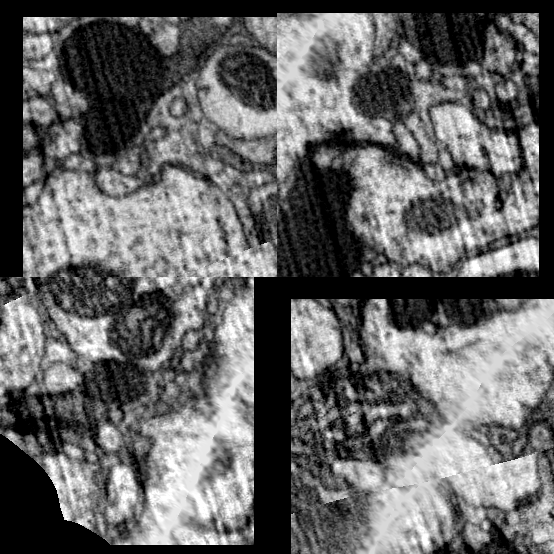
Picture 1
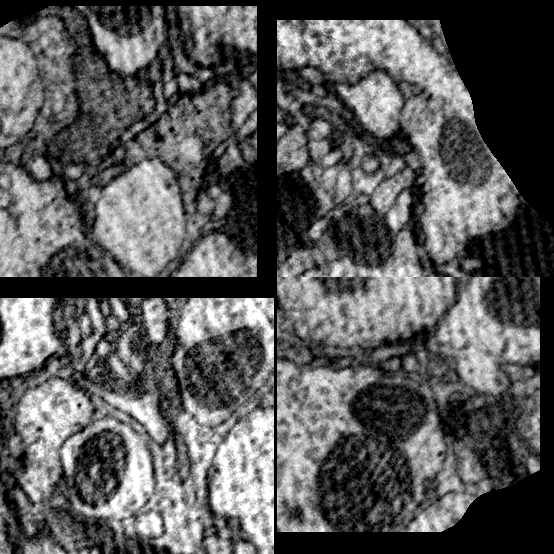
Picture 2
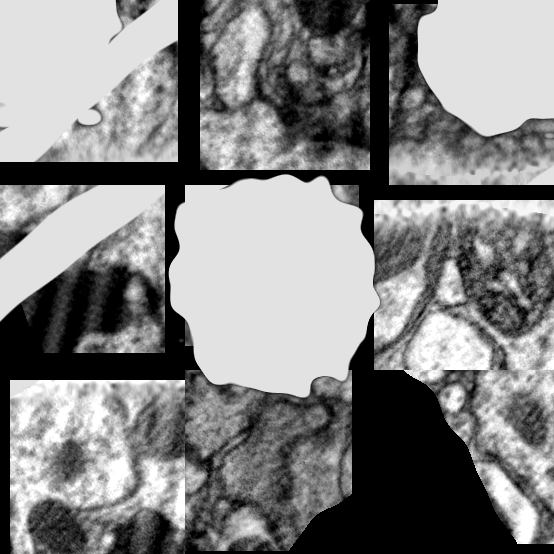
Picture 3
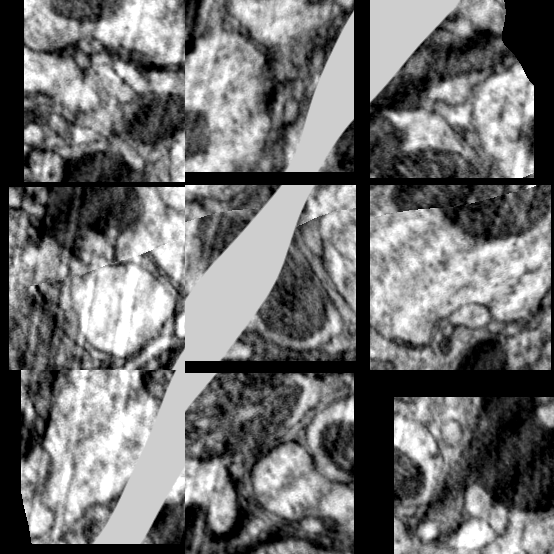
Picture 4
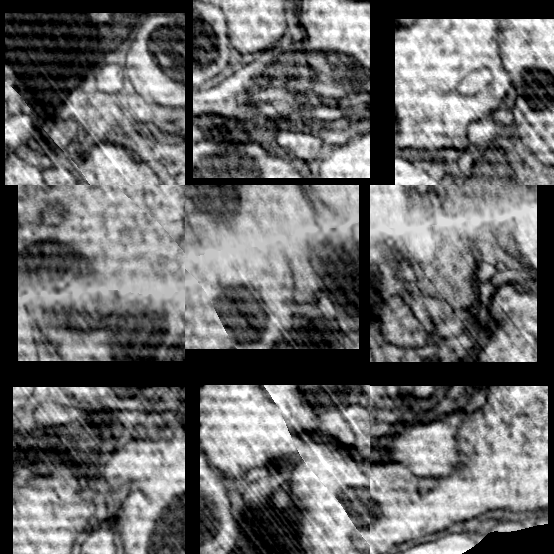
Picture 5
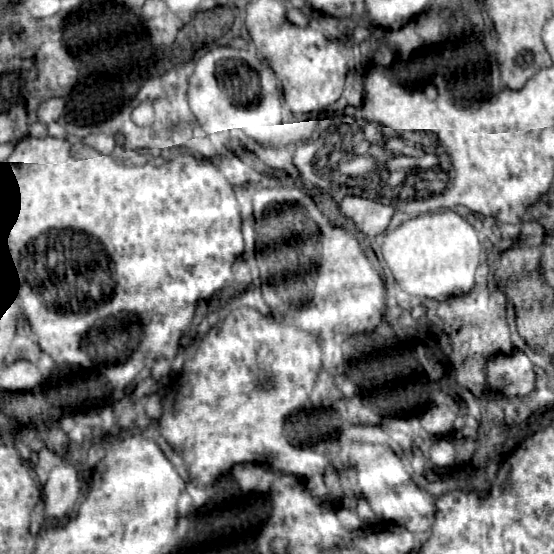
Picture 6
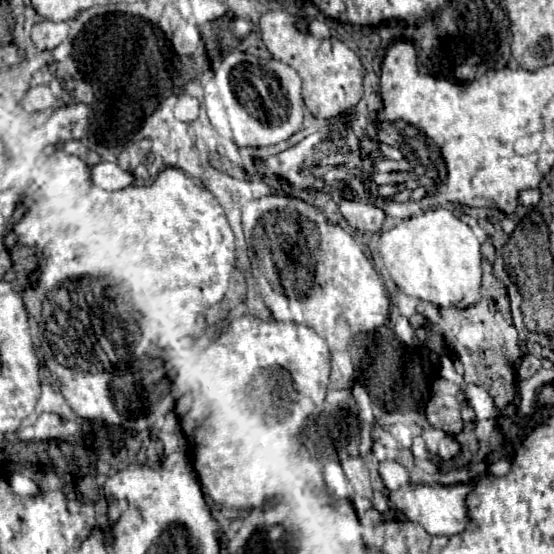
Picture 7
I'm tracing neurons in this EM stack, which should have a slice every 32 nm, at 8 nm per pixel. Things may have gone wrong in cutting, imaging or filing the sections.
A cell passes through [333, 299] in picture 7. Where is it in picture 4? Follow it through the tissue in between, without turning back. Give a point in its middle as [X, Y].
[206, 243]

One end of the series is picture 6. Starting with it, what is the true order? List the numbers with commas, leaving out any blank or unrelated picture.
6, 3, 1, 4, 7, 2, 5

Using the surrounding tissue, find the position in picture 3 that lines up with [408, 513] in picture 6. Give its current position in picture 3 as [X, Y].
[229, 80]

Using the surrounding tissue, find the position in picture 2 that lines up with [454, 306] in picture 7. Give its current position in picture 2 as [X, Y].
[173, 179]

